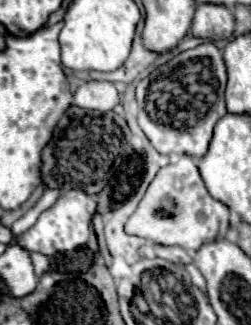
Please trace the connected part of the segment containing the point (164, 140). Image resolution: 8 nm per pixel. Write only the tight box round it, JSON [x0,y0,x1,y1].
[136,42,226,158]

